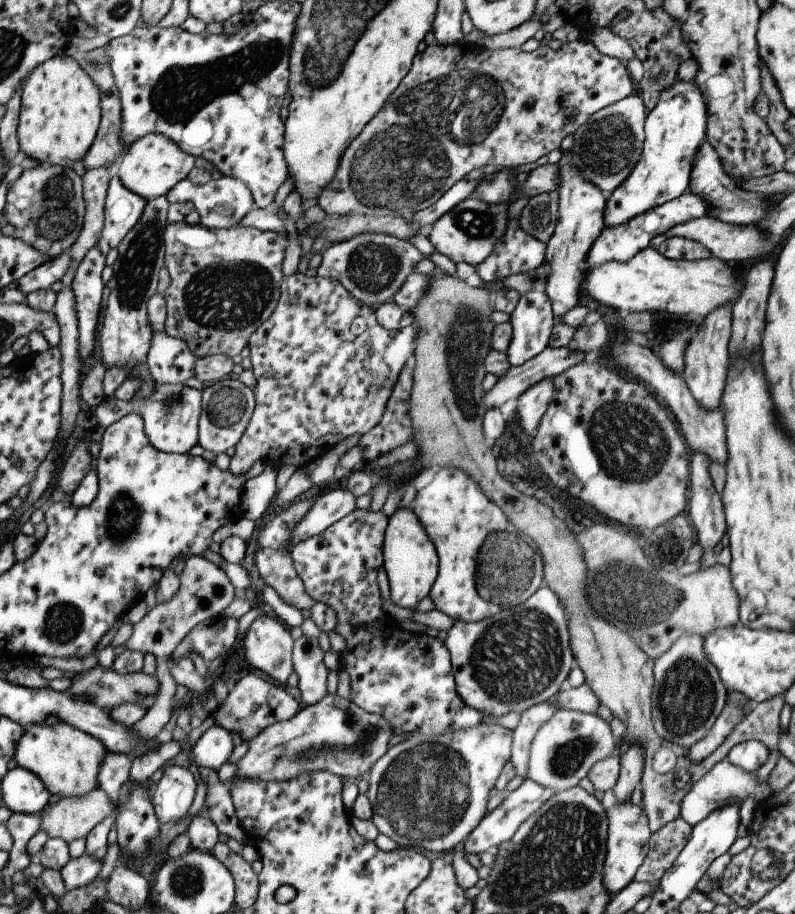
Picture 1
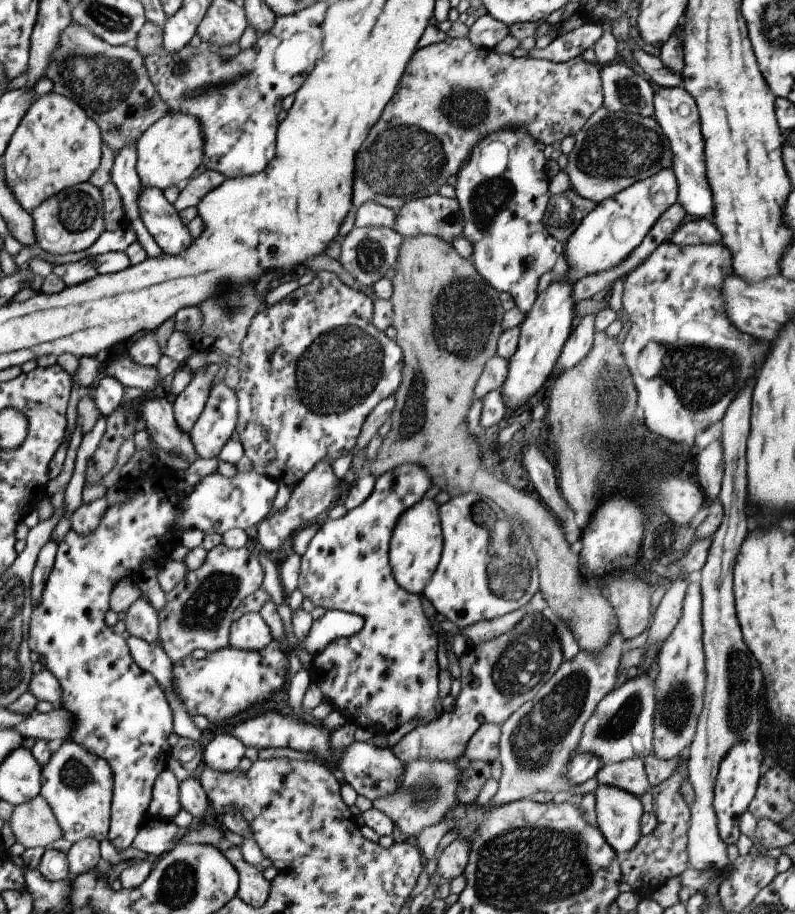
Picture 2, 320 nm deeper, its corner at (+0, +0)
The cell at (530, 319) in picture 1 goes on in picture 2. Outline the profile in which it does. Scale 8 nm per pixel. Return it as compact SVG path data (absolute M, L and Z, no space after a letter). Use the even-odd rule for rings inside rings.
M501 128L501 132L487 134L479 144L471 150L471 156L465 160L465 164L459 168L454 188L456 202L459 204L461 216L463 216L462 238L471 244L470 262L477 274L483 278L495 290L503 290L511 296L514 307L523 312L523 316L531 310L531 306L537 297L537 281L541 274L552 270L555 261L564 253L564 246L553 236L545 232L542 225L543 212L547 200L550 198L547 190L548 177L545 174L545 158L543 157L544 145L531 140L523 128ZM527 254L533 256L533 266L521 266L525 264Z

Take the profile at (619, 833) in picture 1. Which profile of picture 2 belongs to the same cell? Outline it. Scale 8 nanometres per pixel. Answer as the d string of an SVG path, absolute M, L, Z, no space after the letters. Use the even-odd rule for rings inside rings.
M597 786L595 820L597 829L618 859L637 846L641 837L639 820L643 814L637 797L613 786Z

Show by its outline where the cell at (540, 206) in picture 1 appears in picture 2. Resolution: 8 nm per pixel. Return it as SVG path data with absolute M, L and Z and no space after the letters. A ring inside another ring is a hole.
M570 189L550 196L543 212L543 228L549 236L553 236L557 242L565 246L573 230L595 206L591 200L577 196Z

